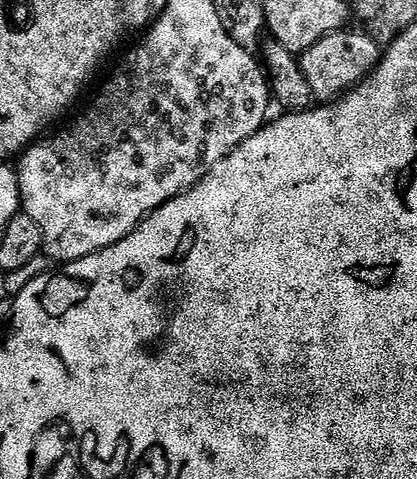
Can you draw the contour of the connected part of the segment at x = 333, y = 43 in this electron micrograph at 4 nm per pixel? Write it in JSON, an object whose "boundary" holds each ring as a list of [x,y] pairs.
{"boundary":[[[363,30],[352,31],[326,34],[326,38],[314,42],[314,46],[299,53],[300,69],[302,74],[306,74],[306,82],[310,82],[310,90],[317,101],[331,102],[343,96],[345,92],[351,92],[379,64],[382,55],[381,45],[371,40],[368,33]]]}

